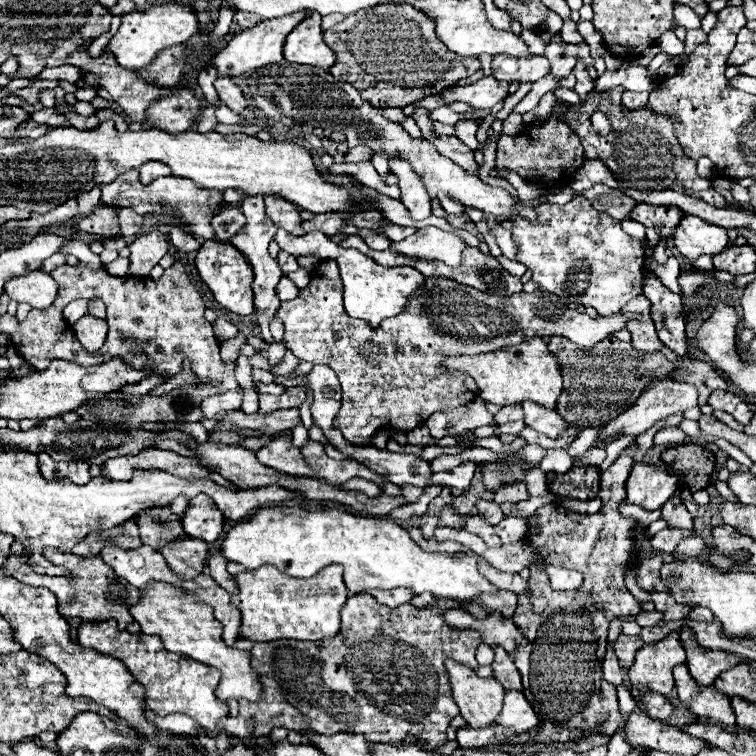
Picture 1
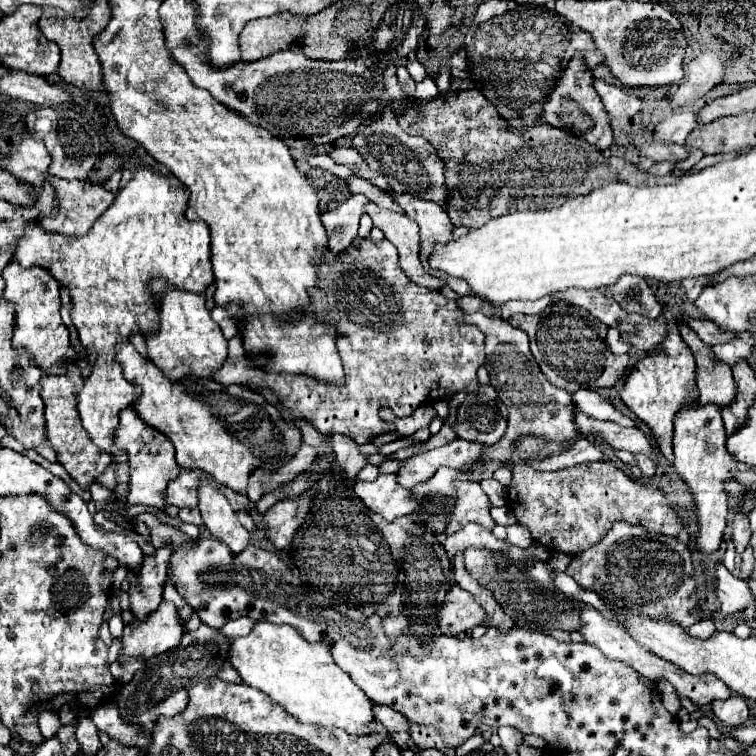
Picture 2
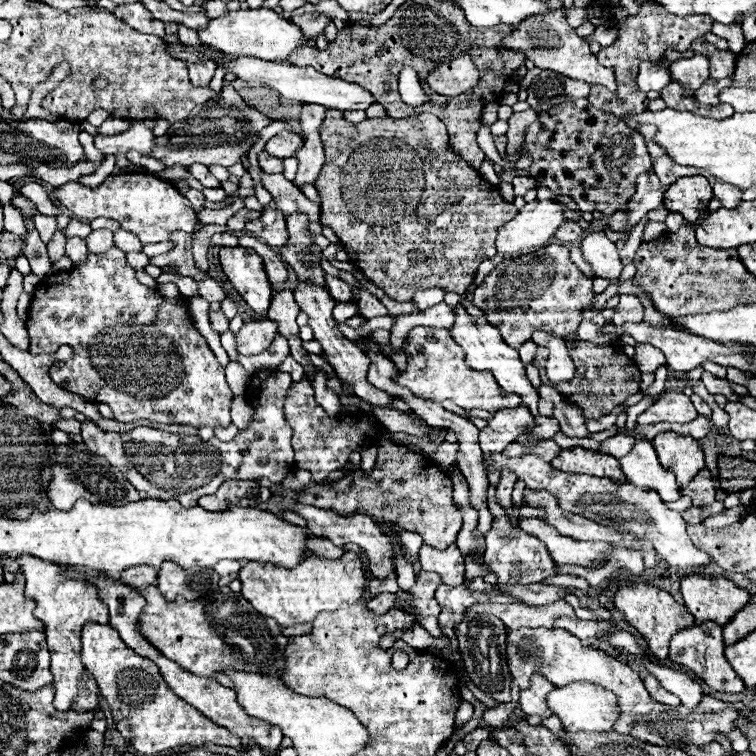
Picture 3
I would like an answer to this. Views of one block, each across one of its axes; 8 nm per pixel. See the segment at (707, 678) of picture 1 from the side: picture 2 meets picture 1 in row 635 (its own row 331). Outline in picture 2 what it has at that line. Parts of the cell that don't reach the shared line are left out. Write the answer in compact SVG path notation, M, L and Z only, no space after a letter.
M680 326L680 334L696 358L698 404L700 406L716 404L718 408L732 404L736 396L736 382L732 376L732 368L728 364L722 364L714 356L712 348L704 344L690 328Z

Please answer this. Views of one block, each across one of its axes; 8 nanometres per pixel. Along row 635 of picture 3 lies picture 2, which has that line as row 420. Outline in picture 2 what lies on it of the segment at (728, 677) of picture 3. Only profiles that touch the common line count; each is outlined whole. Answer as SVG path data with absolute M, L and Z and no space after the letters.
M714 404L684 408L674 422L674 468L680 480L688 486L692 500L696 502L696 516L698 516L698 536L696 546L704 558L718 552L724 528L726 528L726 514L728 514L728 496L724 492L726 476L732 476L736 468L736 460L726 450L726 434L724 422L720 416L720 408Z

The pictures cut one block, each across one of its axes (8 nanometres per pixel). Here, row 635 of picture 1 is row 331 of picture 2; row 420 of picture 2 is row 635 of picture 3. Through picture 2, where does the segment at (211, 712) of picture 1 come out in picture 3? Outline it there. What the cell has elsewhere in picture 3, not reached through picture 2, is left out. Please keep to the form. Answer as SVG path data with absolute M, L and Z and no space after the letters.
M90 622L88 626L84 626L84 630L82 630L82 662L84 662L86 670L96 678L100 696L106 698L106 702L110 704L112 718L114 718L118 730L122 732L122 736L126 740L132 742L132 746L138 752L156 754L156 752L176 748L176 746L186 746L186 744L188 746L204 746L208 742L220 744L220 746L230 746L230 748L242 748L240 738L236 738L224 726L218 726L216 722L212 722L210 718L200 714L194 706L188 706L182 698L176 698L176 694L172 694L172 690L164 682L164 678L160 676L158 666L154 662L148 662L146 658L140 658L132 650L128 650L128 646L124 646L124 642L116 634L116 630L112 630L110 626L102 626L96 622L94 624Z

